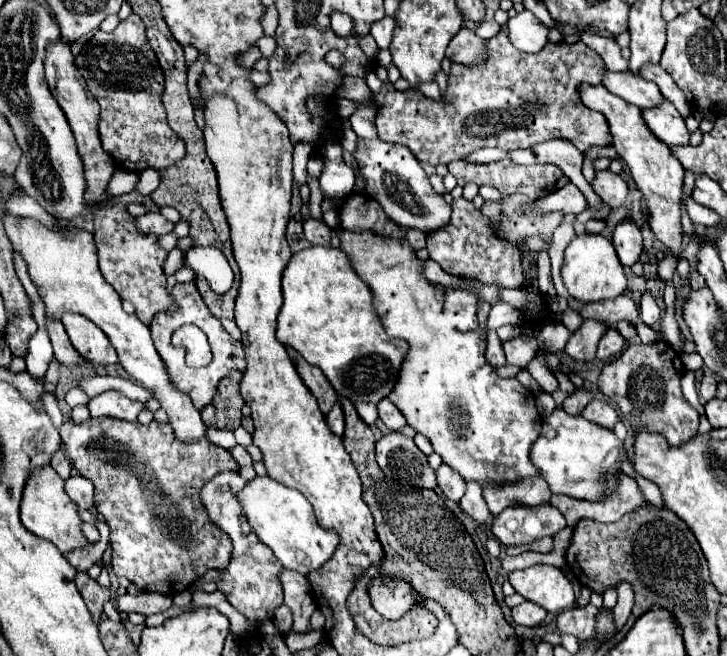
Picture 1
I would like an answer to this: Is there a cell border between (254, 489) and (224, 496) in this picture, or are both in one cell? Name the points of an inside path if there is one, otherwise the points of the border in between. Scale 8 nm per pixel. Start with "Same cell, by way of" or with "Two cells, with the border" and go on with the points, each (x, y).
Two cells, with the border (246, 481), (244, 488), (236, 493), (236, 499), (242, 508), (244, 519), (247, 519), (257, 538), (271, 548), (276, 559), (282, 564)

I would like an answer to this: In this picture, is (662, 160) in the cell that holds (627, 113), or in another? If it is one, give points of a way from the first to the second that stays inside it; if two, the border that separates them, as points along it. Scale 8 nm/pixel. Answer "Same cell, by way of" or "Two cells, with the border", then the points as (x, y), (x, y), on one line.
Same cell, by way of (640, 141)

